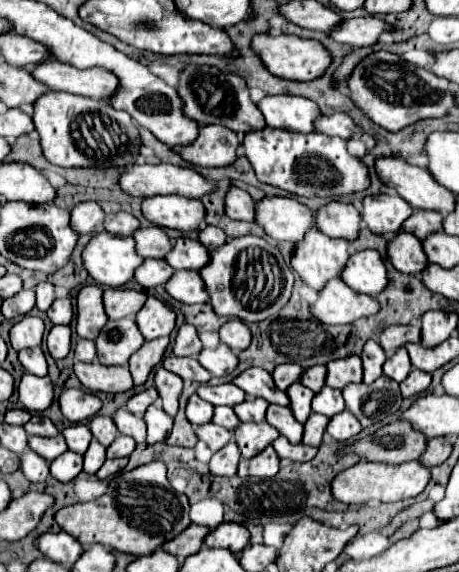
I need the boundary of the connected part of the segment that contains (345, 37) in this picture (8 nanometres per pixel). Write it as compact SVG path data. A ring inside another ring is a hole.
M367 16L367 18L351 18L351 20L343 20L341 26L335 26L335 30L331 30L331 34L327 34L329 38L333 38L335 42L341 44L349 44L353 48L361 48L361 46L373 46L379 38L381 32L391 30L385 22L381 22L375 16Z

